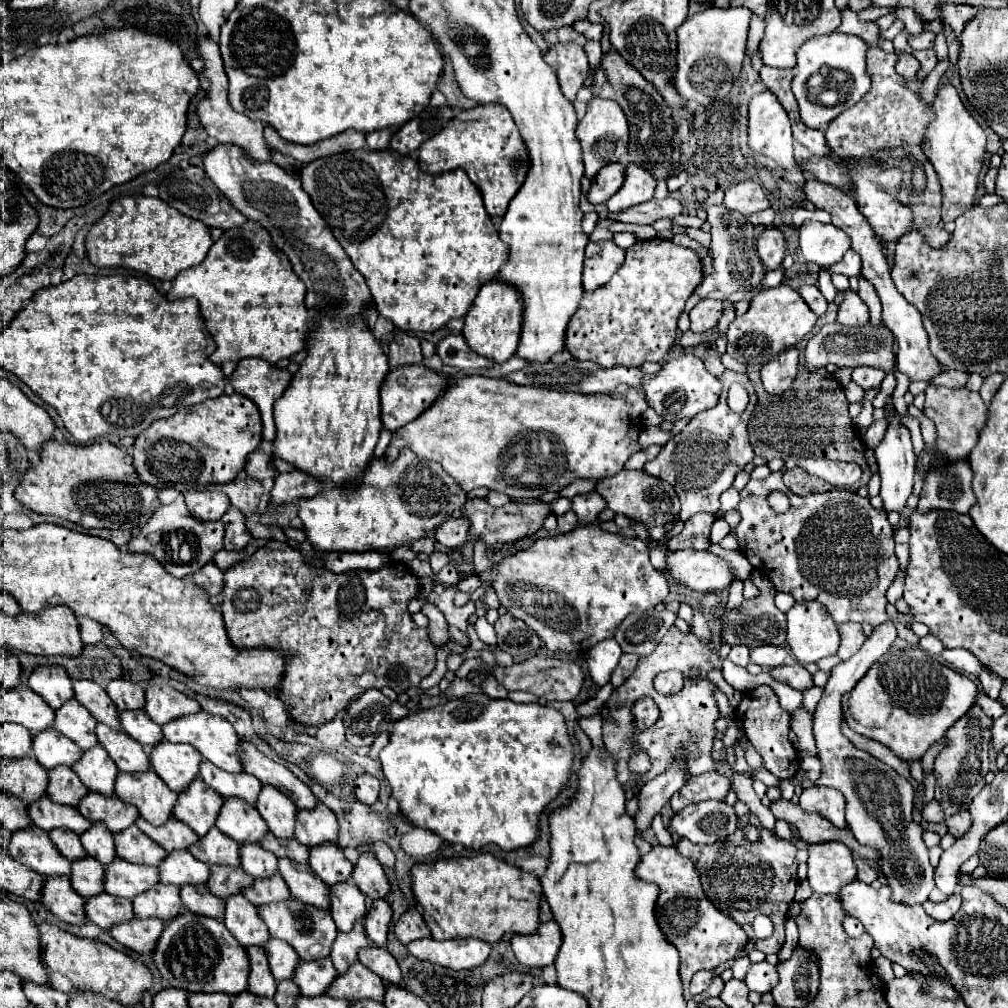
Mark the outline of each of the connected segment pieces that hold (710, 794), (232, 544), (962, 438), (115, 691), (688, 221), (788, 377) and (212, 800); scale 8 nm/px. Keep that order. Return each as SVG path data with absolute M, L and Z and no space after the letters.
M709 771L709 775L693 775L687 779L687 783L683 785L683 789L679 789L669 805L673 809L673 813L681 811L683 807L687 807L689 803L699 803L705 799L717 799L723 801L727 791L729 791L731 781L717 775L715 771Z
M229 507L229 511L223 515L221 521L225 525L225 543L223 543L225 549L243 551L251 541L251 533L245 525L245 517L235 507Z
M929 385L925 389L925 415L931 417L937 425L937 447L943 453L945 459L959 459L959 457L967 457L971 453L971 449L975 447L981 429L985 427L987 419L989 419L989 411L987 405L983 403L979 393L973 393L969 389L949 389L949 387L937 387L937 385Z
M125 679L111 681L105 687L107 695L113 699L119 711L139 711L145 709L145 691L139 685L133 685Z
M681 214L673 219L674 226L701 228L703 220L697 216Z
M797 349L783 351L777 359L764 365L760 371L763 386L769 395L781 395L797 375L799 353Z
M195 779L185 793L179 795L177 805L173 809L175 819L189 825L199 837L205 837L209 829L215 825L217 815L221 811L223 799L213 789L205 785L205 781Z

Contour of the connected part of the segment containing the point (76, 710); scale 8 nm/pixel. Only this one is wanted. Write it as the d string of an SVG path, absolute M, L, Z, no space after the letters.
M75 699L67 701L65 707L55 711L55 725L53 727L59 733L63 733L65 737L69 737L73 743L77 743L77 747L81 751L89 751L99 745L97 735L95 735L97 721Z

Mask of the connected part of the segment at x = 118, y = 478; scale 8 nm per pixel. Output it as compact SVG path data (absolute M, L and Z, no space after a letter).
M51 439L41 449L41 461L37 465L31 465L23 475L15 497L33 513L57 515L85 529L131 531L141 529L153 515L151 505L157 501L157 489L149 483L143 483L141 477L135 473L133 465L127 463L123 451L119 451L119 447L111 445L109 441L95 441L91 445L63 445L61 441Z

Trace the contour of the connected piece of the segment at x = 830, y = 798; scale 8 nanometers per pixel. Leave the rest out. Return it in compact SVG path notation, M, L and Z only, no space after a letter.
M807 787L799 797L799 805L809 813L825 815L835 827L847 827L845 823L845 799L839 791L829 787Z

